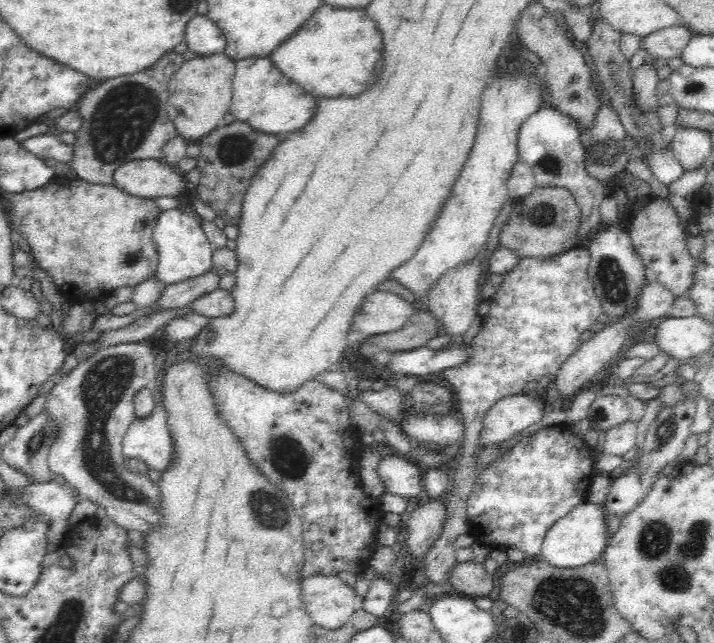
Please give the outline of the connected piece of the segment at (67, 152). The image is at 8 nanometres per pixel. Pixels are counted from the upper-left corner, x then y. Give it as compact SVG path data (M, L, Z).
M54 132L32 136L22 141L21 145L30 154L44 160L52 158L60 163L68 163L72 158L72 145L62 143Z

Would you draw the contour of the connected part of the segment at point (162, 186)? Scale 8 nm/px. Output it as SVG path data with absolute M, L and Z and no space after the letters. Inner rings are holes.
M163 158L136 159L125 162L114 170L113 185L130 196L144 199L161 198L162 196L180 196L182 192L186 192L191 188L185 176L176 173L173 166L166 163Z

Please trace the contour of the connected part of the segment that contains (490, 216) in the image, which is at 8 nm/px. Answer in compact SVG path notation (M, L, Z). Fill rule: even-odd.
M495 73L486 90L482 93L481 109L479 112L479 122L473 147L466 159L465 165L460 171L460 176L452 188L450 198L446 200L438 220L426 234L422 246L418 248L414 260L392 271L391 278L394 282L408 289L413 295L417 308L424 308L427 292L448 272L458 266L468 266L474 258L479 258L485 254L485 248L491 229L495 221L510 198L507 188L507 181L510 177L512 166L518 161L517 136L521 124L540 109L540 81L536 75L522 75L522 73L504 74Z

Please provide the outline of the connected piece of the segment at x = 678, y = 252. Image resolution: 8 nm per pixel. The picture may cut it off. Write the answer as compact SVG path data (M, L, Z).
M652 198L649 204L634 216L628 233L634 244L634 249L647 271L653 273L656 280L672 293L685 296L692 284L697 261L690 256L686 249L688 237L680 226L680 218L671 205L670 199Z

